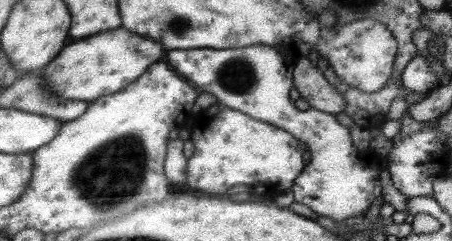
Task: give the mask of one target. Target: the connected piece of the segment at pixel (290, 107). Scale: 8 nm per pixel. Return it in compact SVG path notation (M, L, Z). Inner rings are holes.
M258 44L247 48L216 50L197 48L173 50L167 60L179 74L189 78L199 90L211 92L221 104L233 110L249 114L261 122L269 122L290 131L305 143L311 152L309 164L304 165L303 178L295 182L295 202L309 206L319 216L327 216L341 222L361 215L381 194L381 182L377 182L376 159L365 160L364 152L357 152L351 142L349 128L339 124L335 115L309 108L298 110L290 98L294 87L294 61L285 62L275 47Z

